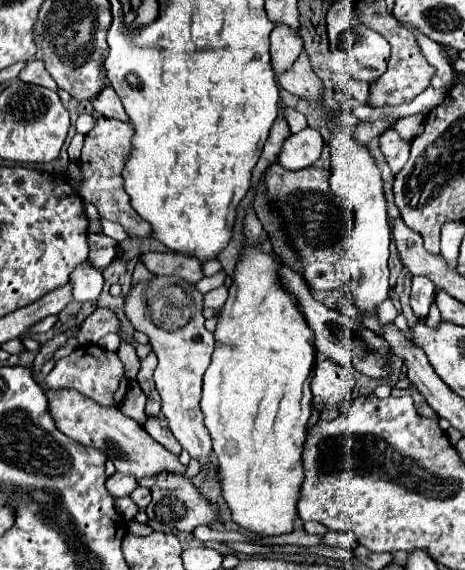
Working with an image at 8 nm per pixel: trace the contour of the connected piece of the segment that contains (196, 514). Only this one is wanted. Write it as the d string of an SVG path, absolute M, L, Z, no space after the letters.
M158 474L154 478L142 478L138 484L148 488L152 494L152 502L146 508L148 518L168 526L170 530L176 528L180 532L194 532L194 528L198 528L202 524L210 526L220 520L218 508L202 496L202 492L192 484L192 480L188 480L180 474Z

